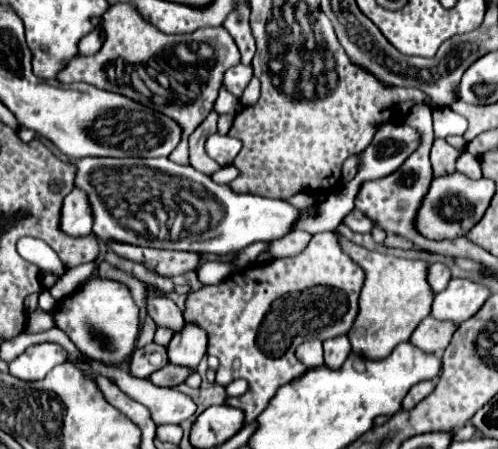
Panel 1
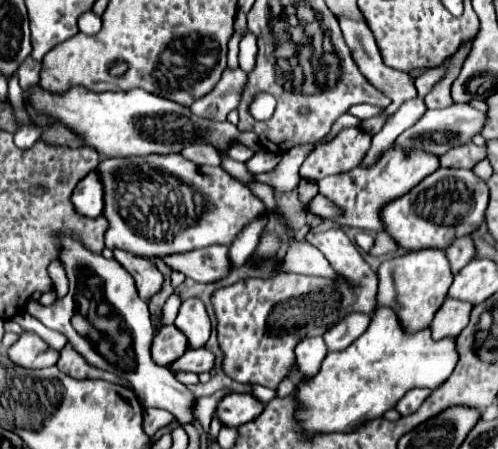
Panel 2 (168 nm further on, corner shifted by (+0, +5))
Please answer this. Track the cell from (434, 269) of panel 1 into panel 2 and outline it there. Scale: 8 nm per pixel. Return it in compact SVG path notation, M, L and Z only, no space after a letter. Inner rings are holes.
M470 236L464 238L456 238L456 242L452 242L452 246L446 248L446 256L450 260L450 268L452 272L460 272L476 254L476 246L474 240Z

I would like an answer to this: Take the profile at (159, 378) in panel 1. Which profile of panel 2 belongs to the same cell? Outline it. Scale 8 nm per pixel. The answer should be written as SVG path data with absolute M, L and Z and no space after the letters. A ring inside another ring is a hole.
M202 346L200 350L188 350L170 368L172 370L190 370L190 372L202 374L202 372L210 372L214 368L214 360L216 360L216 356L206 346Z

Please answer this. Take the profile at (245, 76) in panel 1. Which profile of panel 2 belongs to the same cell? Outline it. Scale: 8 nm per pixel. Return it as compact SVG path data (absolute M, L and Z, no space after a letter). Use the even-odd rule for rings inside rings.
M248 32L242 42L240 42L240 68L244 72L250 72L254 68L254 62L256 62L256 36L252 32Z

